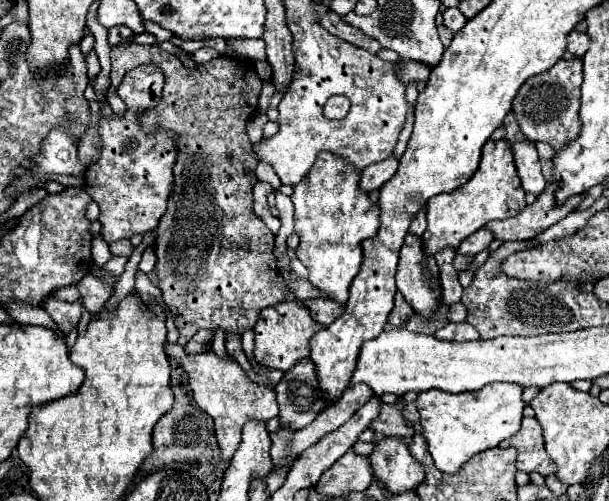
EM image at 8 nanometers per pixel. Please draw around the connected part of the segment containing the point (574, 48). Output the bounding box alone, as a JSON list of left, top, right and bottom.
[566,30,590,58]

